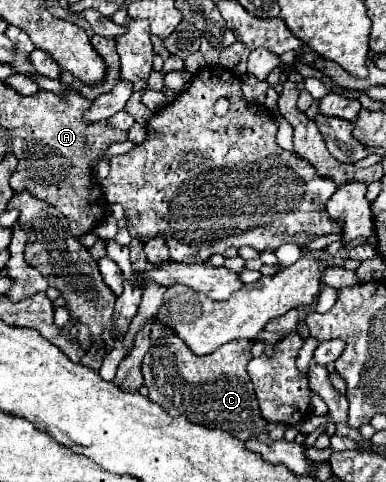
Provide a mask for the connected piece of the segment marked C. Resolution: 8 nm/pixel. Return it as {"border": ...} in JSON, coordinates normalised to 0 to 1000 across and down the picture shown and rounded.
{"border":[[[407,658],[391,662],[391,720],[370,745],[370,782],[376,782],[376,803],[386,807],[386,828],[402,832],[407,840],[422,844],[427,857],[438,857],[443,865],[479,865],[510,882],[531,882],[541,890],[578,890],[583,898],[598,898],[604,907],[624,911],[624,915],[645,915],[655,907],[666,907],[671,898],[692,898],[692,873],[676,865],[671,844],[666,844],[666,828],[655,815],[655,795],[640,778],[640,753],[655,745],[650,737],[650,703],[609,703],[598,712],[573,716],[567,724],[557,724],[552,732],[516,741],[505,737],[484,712],[474,712],[474,703],[464,703],[464,695],[448,683],[433,683],[433,674],[422,674]]]}

